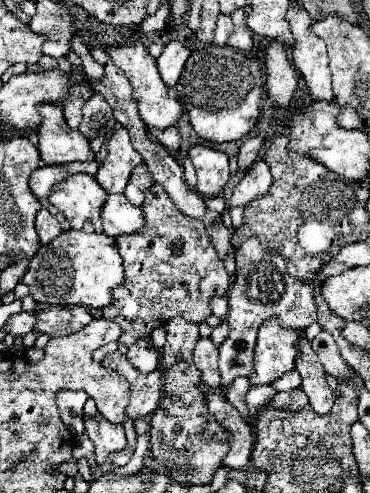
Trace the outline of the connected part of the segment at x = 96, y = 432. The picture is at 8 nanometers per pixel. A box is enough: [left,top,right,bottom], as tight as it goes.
[84,414,126,464]

